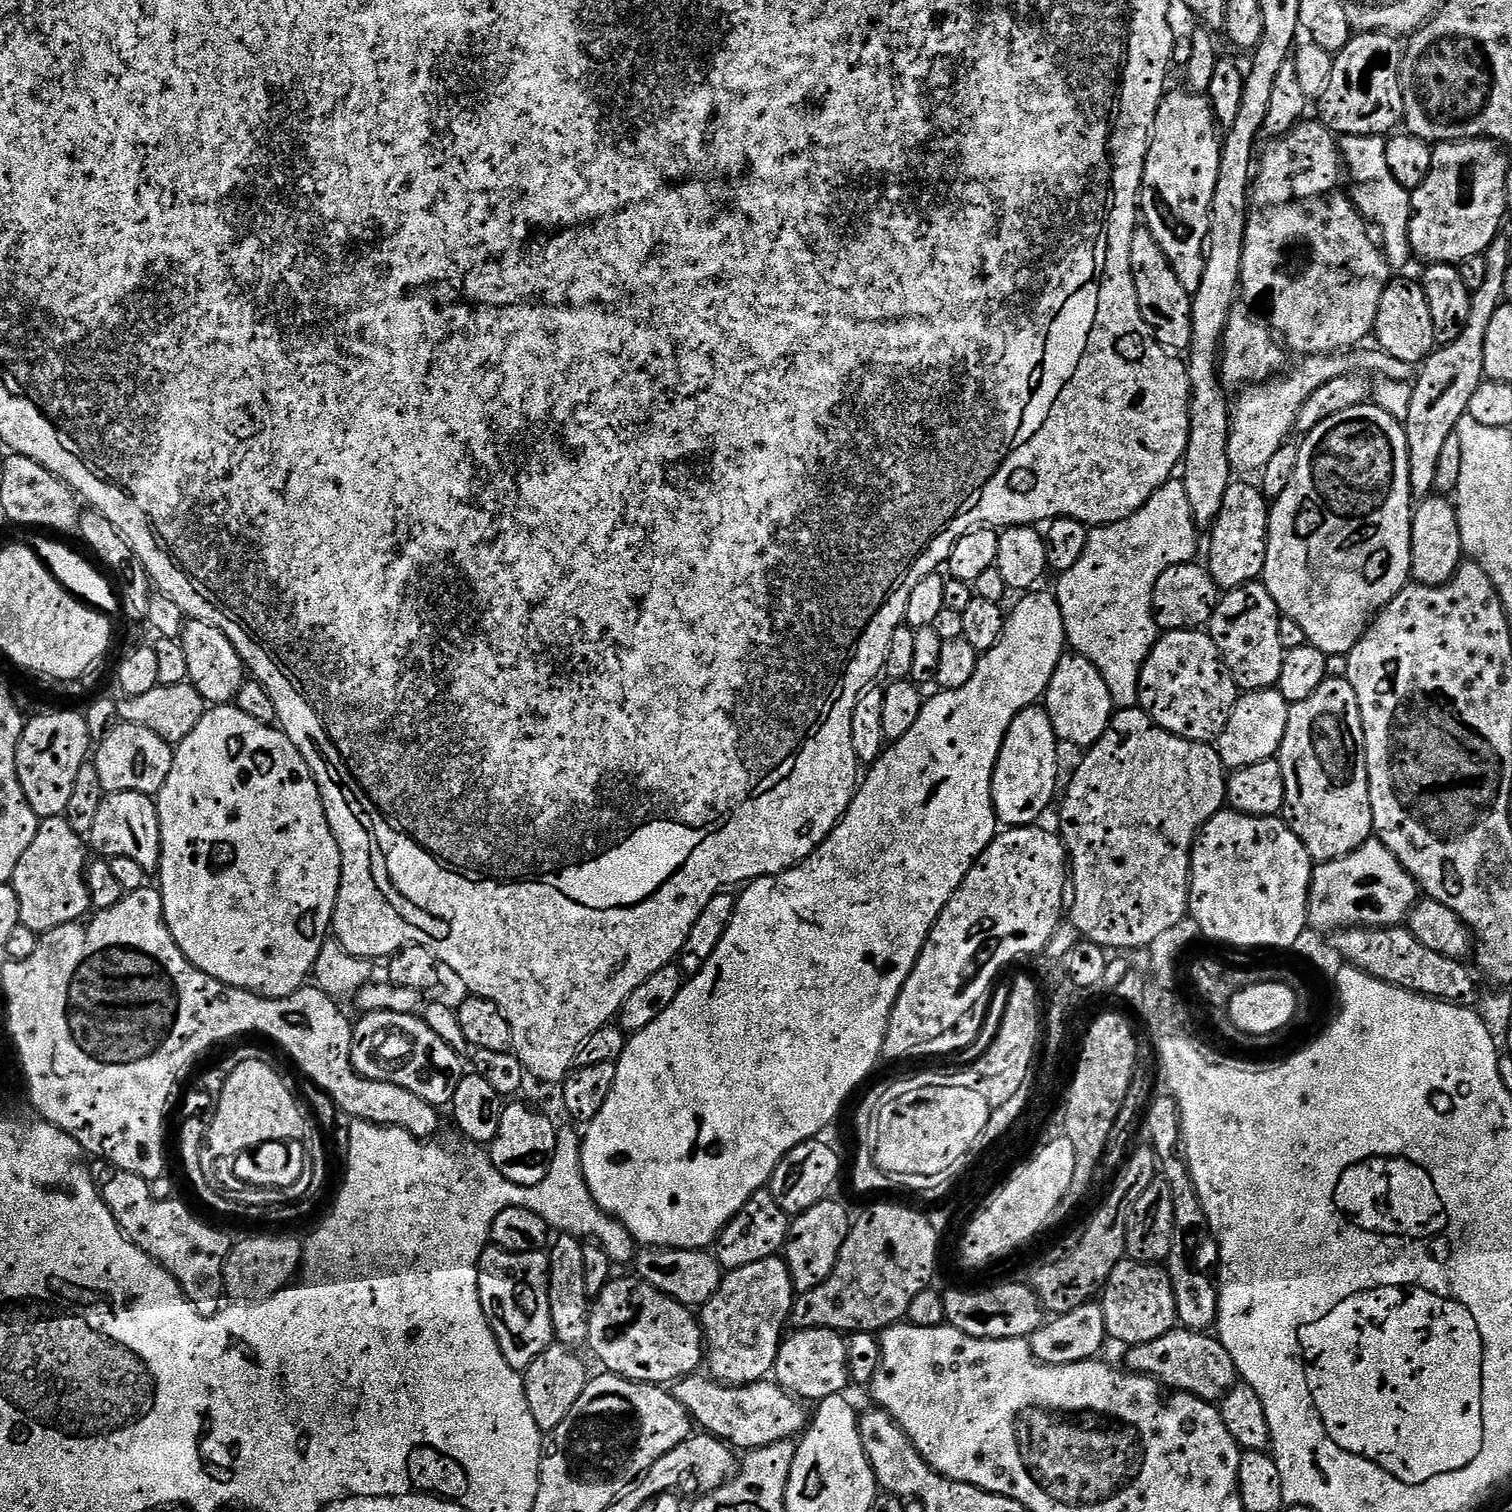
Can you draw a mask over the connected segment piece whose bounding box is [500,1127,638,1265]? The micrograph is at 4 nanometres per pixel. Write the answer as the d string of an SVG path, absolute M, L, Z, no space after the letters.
M561 1127L556 1134L556 1149L550 1162L550 1170L538 1186L523 1188L506 1178L500 1179L500 1209L525 1208L538 1214L548 1223L549 1229L565 1236L579 1236L581 1241L593 1240L616 1264L631 1265L638 1251L636 1240L606 1210L598 1206L586 1186L586 1178L582 1174L582 1139L579 1131Z

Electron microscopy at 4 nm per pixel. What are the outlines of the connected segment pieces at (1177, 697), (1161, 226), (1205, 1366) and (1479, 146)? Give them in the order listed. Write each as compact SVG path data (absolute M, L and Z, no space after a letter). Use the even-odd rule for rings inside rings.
M1207 631L1164 632L1142 666L1139 707L1158 726L1187 740L1215 741L1226 730L1237 699L1234 678Z
M1169 91L1156 111L1144 159L1138 208L1143 223L1154 234L1158 246L1162 246L1162 254L1166 254L1174 274L1178 274L1178 282L1182 282L1189 294L1195 294L1198 286L1202 286L1222 136L1207 95L1183 91Z
M1177 1326L1171 1332L1162 1334L1162 1338L1154 1338L1154 1342L1131 1345L1127 1352L1127 1371L1153 1376L1165 1389L1189 1392L1201 1400L1219 1402L1238 1382L1234 1358L1230 1358L1226 1346L1222 1346L1219 1338L1212 1334L1189 1332Z
M1487 138L1478 140L1450 140L1437 143L1432 148L1433 164L1430 166L1429 176L1411 193L1412 217L1410 218L1410 246L1417 257L1421 256L1424 262L1428 264L1459 265L1460 261L1470 257L1470 255L1483 253L1490 246L1490 242L1501 231L1500 223L1503 222L1504 211L1508 208L1508 160L1499 151L1503 152L1493 141Z

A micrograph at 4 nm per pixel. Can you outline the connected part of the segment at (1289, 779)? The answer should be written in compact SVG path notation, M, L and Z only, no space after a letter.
M1346 678L1324 680L1310 698L1289 707L1286 734L1282 738L1278 759L1286 782L1283 819L1288 828L1298 834L1313 861L1337 860L1368 841L1373 835L1372 807L1364 757L1362 714L1358 710L1358 694L1354 694L1354 686L1350 686Z

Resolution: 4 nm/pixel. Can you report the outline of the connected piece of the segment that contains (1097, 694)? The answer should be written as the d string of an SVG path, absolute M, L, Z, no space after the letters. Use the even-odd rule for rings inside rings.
M1071 650L1065 651L1054 670L1054 678L1050 678L1048 691L1042 697L1043 707L1048 709L1048 717L1056 731L1057 741L1065 745L1077 744L1080 750L1087 750L1106 734L1114 709L1110 690L1102 678L1102 674L1086 657Z

